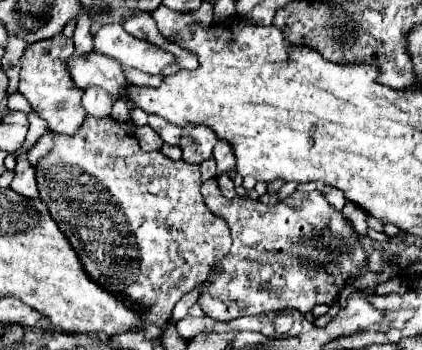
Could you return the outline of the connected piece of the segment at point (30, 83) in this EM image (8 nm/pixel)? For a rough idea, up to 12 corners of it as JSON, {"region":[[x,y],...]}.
{"region":[[65,35],[27,45],[19,91],[49,129],[73,135],[87,117],[67,75]]}

